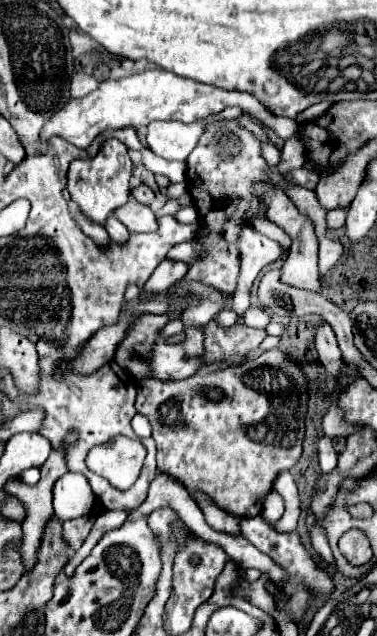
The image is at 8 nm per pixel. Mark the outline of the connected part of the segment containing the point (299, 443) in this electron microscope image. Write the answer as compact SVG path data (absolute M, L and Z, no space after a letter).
M269 350L247 360L235 368L221 368L213 372L195 374L185 380L161 382L145 380L145 404L137 404L137 412L147 416L157 442L157 468L187 488L207 492L215 504L227 514L239 518L259 516L263 500L271 492L275 478L291 470L303 450L305 416L309 404L309 378L301 364L287 352Z

